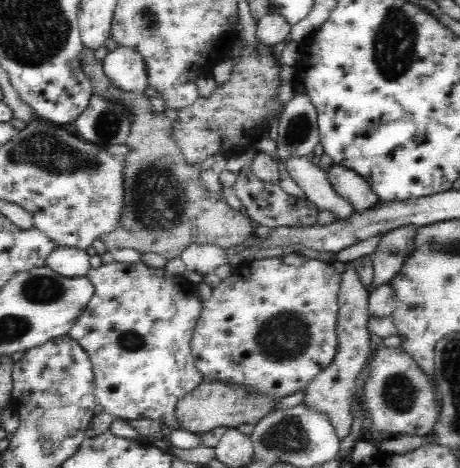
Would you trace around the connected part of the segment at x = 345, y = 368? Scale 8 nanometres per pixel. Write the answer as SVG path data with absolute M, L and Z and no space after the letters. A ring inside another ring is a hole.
M353 262L344 263L345 270L340 274L341 282L338 290L338 315L337 315L337 354L333 361L324 370L318 373L302 389L302 402L310 410L321 412L329 418L330 425L341 441L348 436L354 415L352 412L352 400L356 378L360 376L368 355L370 354L370 317L368 313L368 292L360 280L359 274L354 268Z

